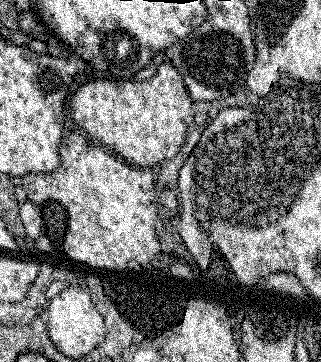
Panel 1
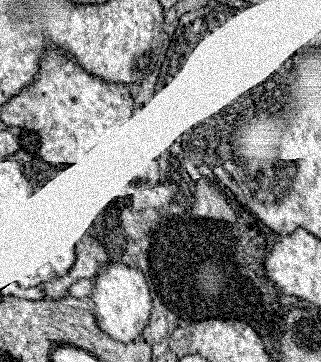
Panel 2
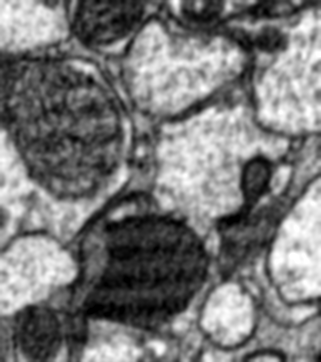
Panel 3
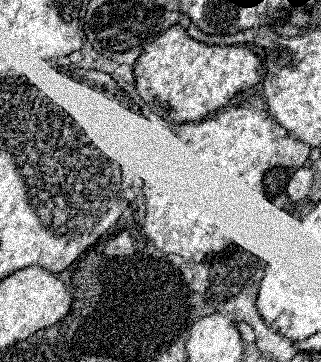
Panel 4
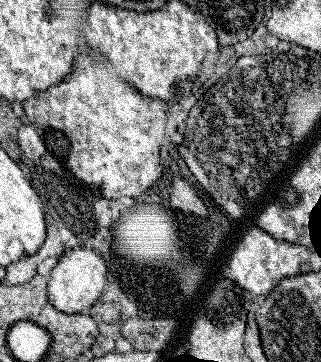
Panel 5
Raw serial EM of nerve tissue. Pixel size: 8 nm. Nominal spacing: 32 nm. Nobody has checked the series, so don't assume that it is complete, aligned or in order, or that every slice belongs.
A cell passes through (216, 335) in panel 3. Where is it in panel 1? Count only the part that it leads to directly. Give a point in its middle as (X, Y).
(74, 326)

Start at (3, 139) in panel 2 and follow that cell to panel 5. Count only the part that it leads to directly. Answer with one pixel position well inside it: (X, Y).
(33, 148)

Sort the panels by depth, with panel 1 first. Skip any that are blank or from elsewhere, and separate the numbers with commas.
1, 3, 4, 5, 2

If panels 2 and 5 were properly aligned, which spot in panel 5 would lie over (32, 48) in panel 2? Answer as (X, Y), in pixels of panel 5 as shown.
(66, 46)

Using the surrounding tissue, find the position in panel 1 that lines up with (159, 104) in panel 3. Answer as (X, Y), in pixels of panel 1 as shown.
(154, 151)

